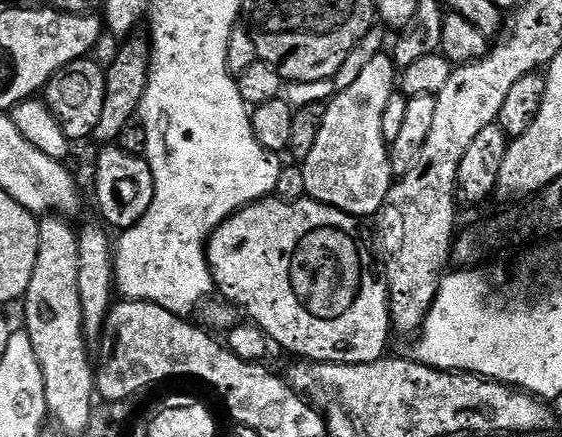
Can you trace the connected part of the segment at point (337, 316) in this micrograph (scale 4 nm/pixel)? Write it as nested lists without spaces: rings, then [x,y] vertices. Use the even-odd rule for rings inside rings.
[[[268,196],[262,202],[250,202],[234,214],[232,218],[226,218],[220,226],[211,233],[207,239],[207,263],[211,269],[211,275],[215,281],[215,290],[223,293],[228,303],[232,307],[244,310],[248,314],[250,321],[256,326],[260,326],[272,343],[283,350],[288,350],[291,354],[299,354],[300,359],[309,362],[334,362],[343,363],[349,366],[361,366],[370,363],[380,357],[387,346],[387,333],[391,334],[391,293],[387,291],[387,280],[384,267],[381,265],[380,255],[377,253],[377,246],[374,241],[367,239],[367,234],[363,231],[364,224],[358,217],[349,215],[335,207],[327,206],[324,203],[316,202],[308,196],[300,196],[296,202],[282,202],[279,196]],[[359,298],[359,310],[351,310],[355,306],[355,301]]]

